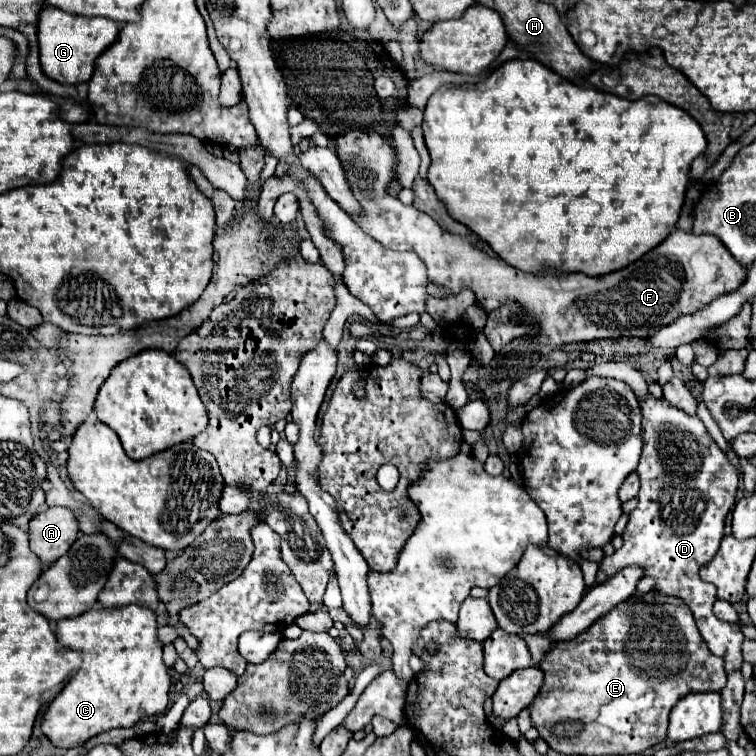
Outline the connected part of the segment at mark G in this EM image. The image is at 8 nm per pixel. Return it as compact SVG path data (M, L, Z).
M45 6L39 14L39 28L37 28L41 70L45 72L45 76L49 76L59 84L89 82L97 56L103 50L107 50L111 42L115 42L117 34L119 26L109 18L83 18Z

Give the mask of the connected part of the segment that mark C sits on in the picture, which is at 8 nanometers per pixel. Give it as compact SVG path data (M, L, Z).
M123 606L123 608L99 608L89 610L75 618L65 618L57 622L57 640L69 648L83 654L81 670L65 684L65 688L51 700L41 722L43 734L57 748L75 748L85 744L89 738L113 730L113 728L133 728L137 722L163 714L169 706L169 670L163 664L163 648L157 640L155 612L145 606Z

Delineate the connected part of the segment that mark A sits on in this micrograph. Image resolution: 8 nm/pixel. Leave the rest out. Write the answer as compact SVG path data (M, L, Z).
M49 508L29 522L29 546L43 566L51 566L67 554L77 532L77 520L69 508Z

